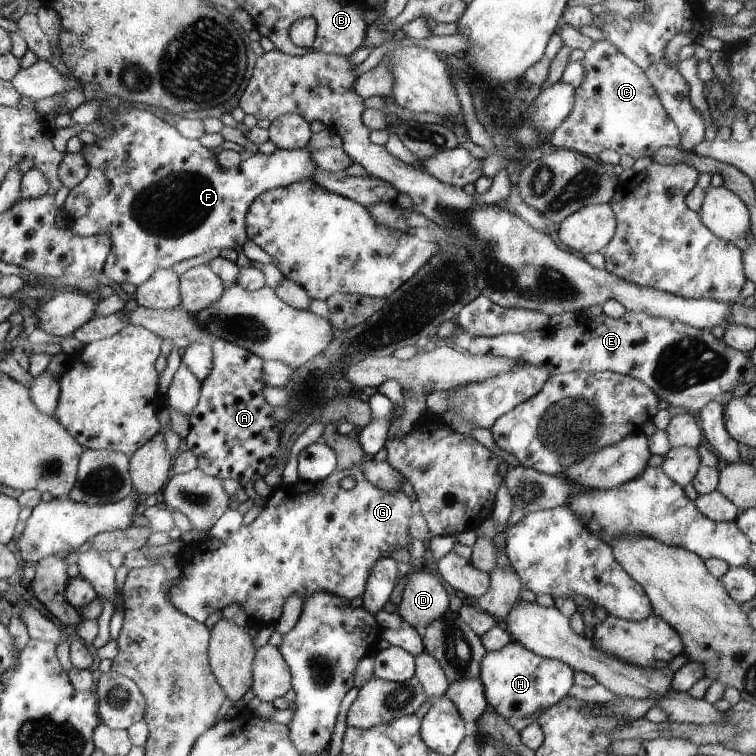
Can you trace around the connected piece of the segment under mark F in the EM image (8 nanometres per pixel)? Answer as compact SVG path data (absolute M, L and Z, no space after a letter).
M121 105L118 108L103 108L99 112L98 120L104 126L110 128L110 134L104 136L104 138L97 137L91 145L83 145L80 153L82 153L84 160L87 162L88 170L86 176L69 190L63 210L66 212L66 218L68 218L66 229L70 229L75 235L79 237L96 237L97 235L109 234L111 249L106 257L103 272L108 278L119 284L128 282L128 284L134 284L137 287L142 282L146 282L156 269L170 268L176 262L200 256L200 254L204 254L208 250L212 250L212 248L218 248L220 251L227 248L236 249L236 244L241 245L243 248L244 241L248 238L245 218L249 212L249 206L253 204L253 200L262 193L278 187L287 187L302 181L312 181L318 168L313 158L313 152L308 146L299 149L276 149L271 154L259 152L250 157L246 156L245 161L243 160L236 168L222 167L217 161L217 155L211 152L209 148L202 146L198 139L188 140L174 126L162 122L152 112L138 110L138 108L129 108L129 105Z

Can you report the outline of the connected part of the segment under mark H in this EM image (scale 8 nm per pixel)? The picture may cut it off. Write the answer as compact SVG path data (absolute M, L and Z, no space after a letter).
M510 641L500 650L486 651L480 663L479 679L483 684L483 691L490 708L494 709L500 716L506 720L514 717L515 719L525 719L532 717L537 711L547 709L556 704L560 699L568 695L568 690L572 688L573 674L575 671L564 662L544 658L534 654L524 645L517 641Z

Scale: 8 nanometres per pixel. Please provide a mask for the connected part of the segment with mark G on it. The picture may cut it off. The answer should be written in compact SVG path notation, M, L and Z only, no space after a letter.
M362 465L353 466L349 469L336 469L328 478L323 481L315 483L307 483L299 480L296 483L283 482L280 486L273 486L272 492L267 497L267 501L261 508L261 512L252 523L247 526L242 525L239 530L223 539L216 537L208 537L199 543L185 544L182 552L176 554L177 558L181 560L177 562L181 567L181 582L174 584L169 588L169 601L173 603L178 610L182 611L186 616L204 622L212 612L216 610L226 609L230 605L241 606L248 615L248 625L255 625L262 628L263 626L270 626L278 620L278 616L282 614L282 606L286 602L286 598L290 594L300 594L304 599L307 599L309 594L314 594L316 591L332 591L334 594L340 595L342 598L352 600L356 596L362 596L365 592L365 586L368 584L370 569L379 561L379 558L390 557L390 553L400 547L406 547L410 541L409 522L414 512L413 503L402 489L386 490L377 487L371 483L365 476L362 470Z

